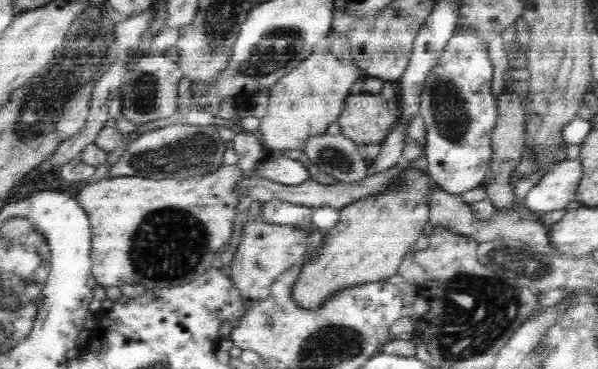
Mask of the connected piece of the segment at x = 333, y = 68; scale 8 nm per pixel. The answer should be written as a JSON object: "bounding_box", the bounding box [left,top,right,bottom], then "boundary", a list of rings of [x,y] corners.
{"bounding_box":[258,54,363,156],"boundary":[[[310,54],[269,86],[268,106],[258,128],[269,156],[285,150],[304,150],[309,137],[325,133],[330,124],[337,122],[351,86],[363,76],[359,66],[341,64],[341,59],[333,54]]]}

